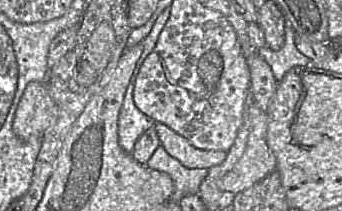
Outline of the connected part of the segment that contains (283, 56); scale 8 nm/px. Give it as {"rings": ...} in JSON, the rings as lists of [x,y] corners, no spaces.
{"rings":[[[290,22],[285,24],[285,38],[282,47],[273,51],[267,45],[257,51],[268,63],[274,78],[280,82],[285,74],[296,66],[308,65],[310,59],[303,55],[295,45],[295,30]]]}

